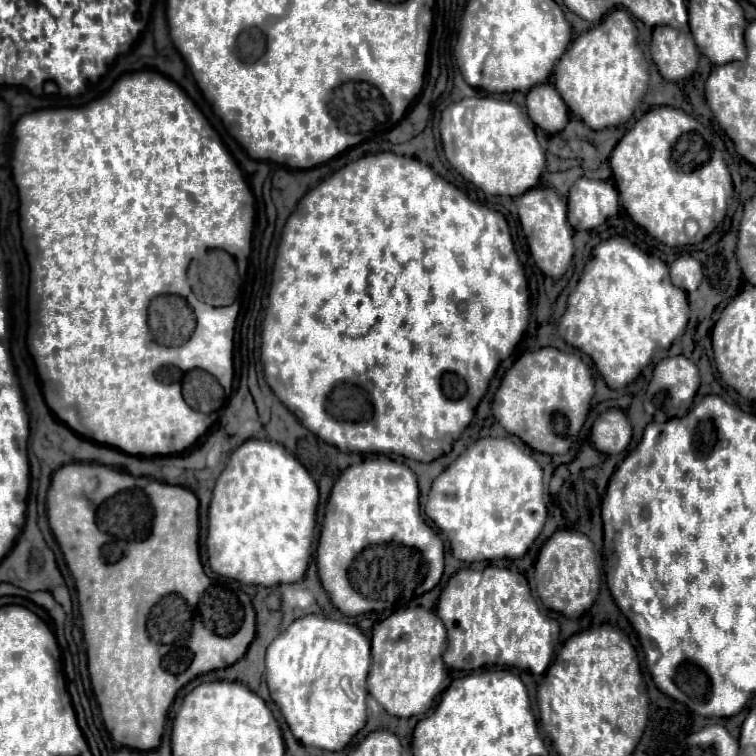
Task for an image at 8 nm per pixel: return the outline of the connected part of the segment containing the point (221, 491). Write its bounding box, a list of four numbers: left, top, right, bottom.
[207,440,318,586]

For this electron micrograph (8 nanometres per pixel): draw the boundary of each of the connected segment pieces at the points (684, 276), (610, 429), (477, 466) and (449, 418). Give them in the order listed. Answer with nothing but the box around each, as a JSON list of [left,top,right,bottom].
[[671,256,703,292],[591,408,631,454],[425,438,547,560],[262,152,529,463]]

